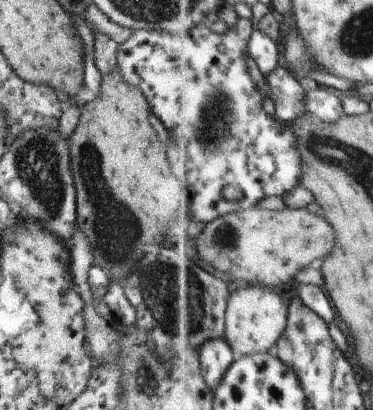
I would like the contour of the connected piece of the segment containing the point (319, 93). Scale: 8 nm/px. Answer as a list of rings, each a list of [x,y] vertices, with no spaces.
[[[318,87],[308,90],[304,93],[304,103],[306,103],[308,112],[328,121],[328,123],[334,123],[336,119],[340,119],[344,115],[341,94],[334,89],[330,91],[330,89]]]

